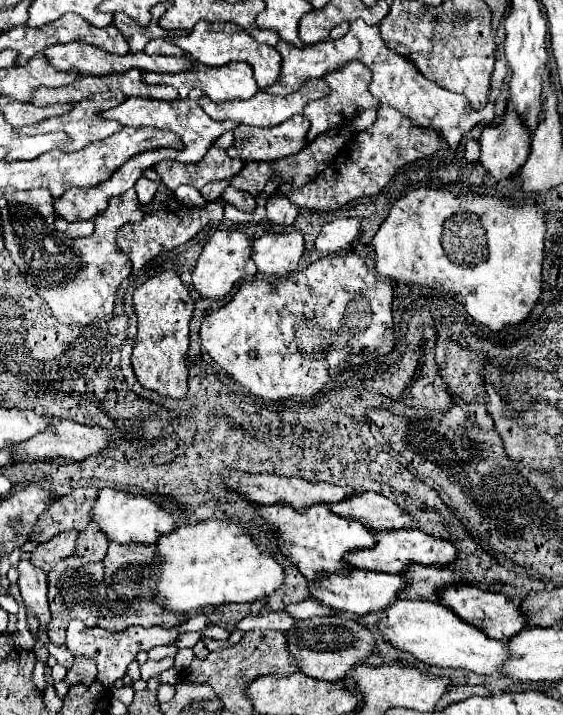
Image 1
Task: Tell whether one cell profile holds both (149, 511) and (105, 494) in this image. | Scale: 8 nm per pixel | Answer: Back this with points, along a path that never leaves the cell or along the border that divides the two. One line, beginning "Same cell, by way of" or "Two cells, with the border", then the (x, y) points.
Same cell, by way of (140, 520)

